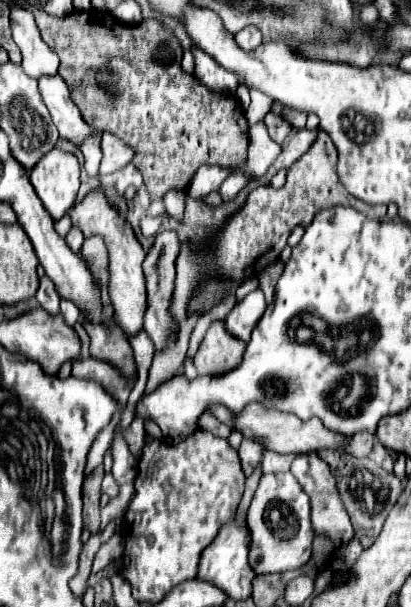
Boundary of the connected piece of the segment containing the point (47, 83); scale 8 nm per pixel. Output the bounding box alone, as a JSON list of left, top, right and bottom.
[39,74,93,144]

